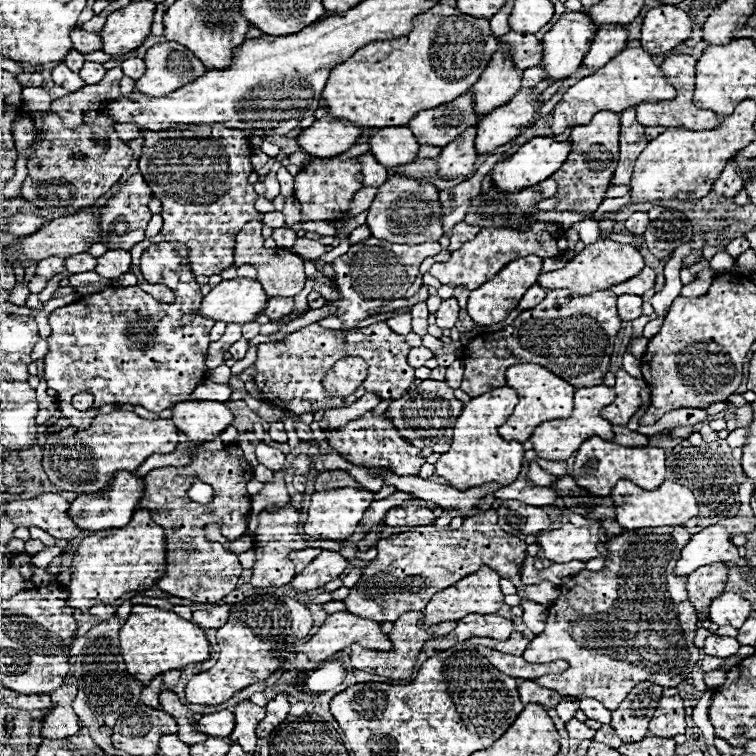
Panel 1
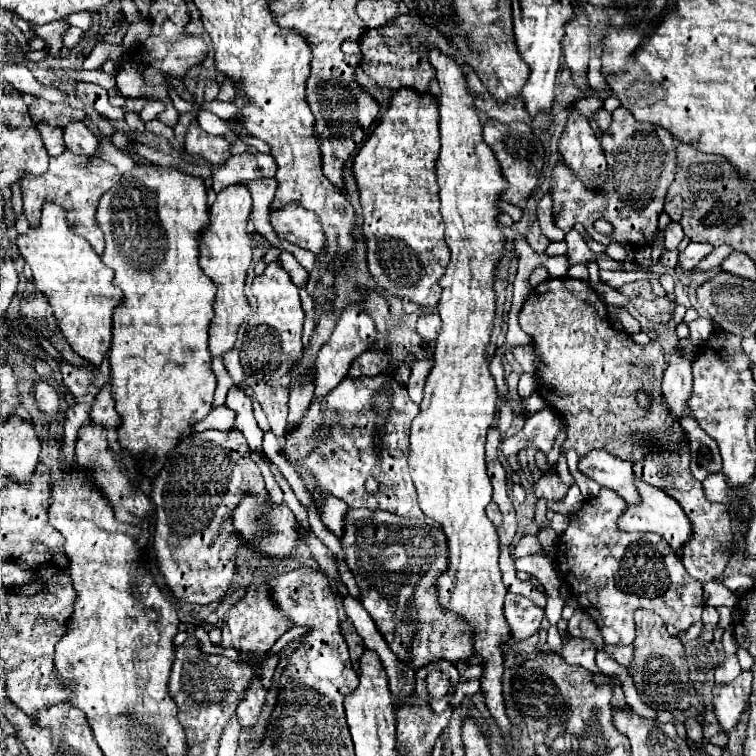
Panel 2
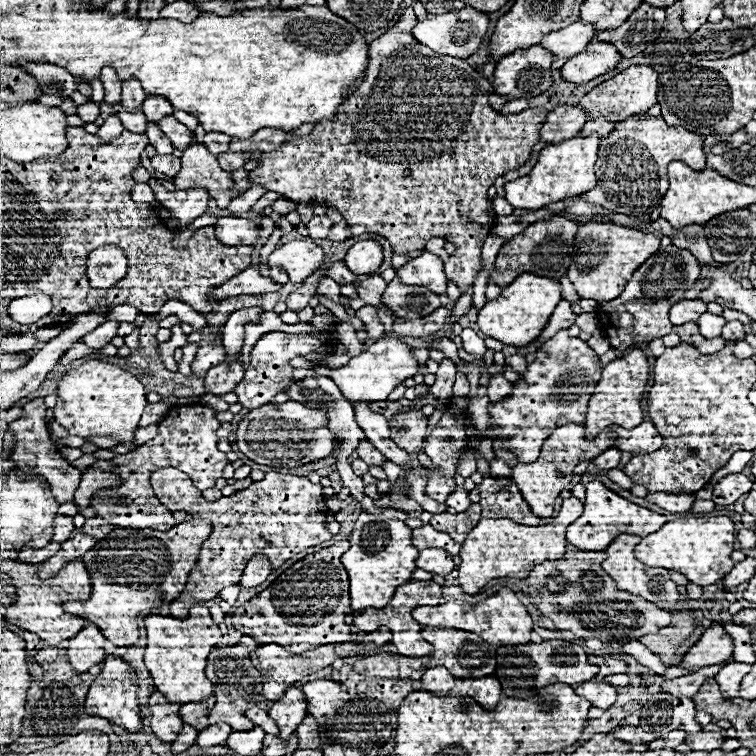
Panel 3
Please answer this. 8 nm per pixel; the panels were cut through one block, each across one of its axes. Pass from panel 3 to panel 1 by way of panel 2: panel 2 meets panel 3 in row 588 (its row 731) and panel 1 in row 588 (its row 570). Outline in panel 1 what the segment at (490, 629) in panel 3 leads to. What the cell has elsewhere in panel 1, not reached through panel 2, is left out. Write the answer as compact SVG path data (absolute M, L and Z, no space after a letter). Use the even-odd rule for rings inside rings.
M482 566L478 572L458 580L456 584L448 586L446 590L440 590L434 594L434 598L424 608L424 620L420 622L420 628L430 628L440 622L450 620L462 620L466 614L496 614L504 604L504 594L500 592L500 576L496 570Z

